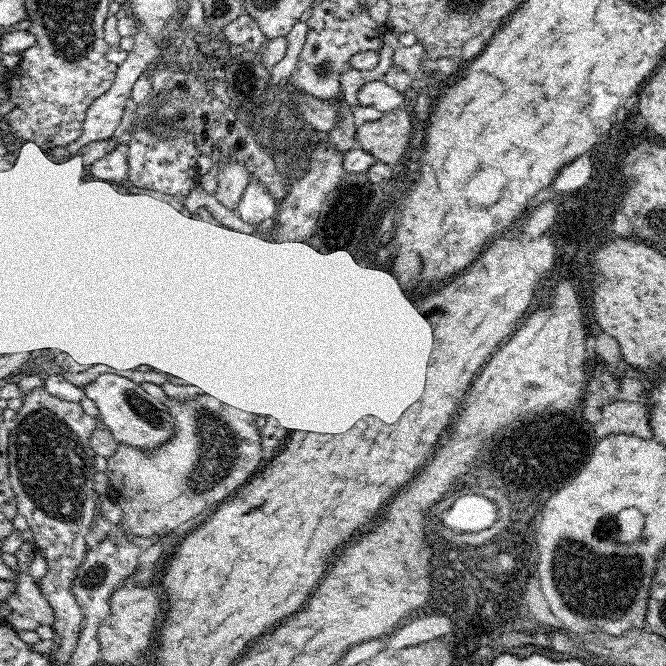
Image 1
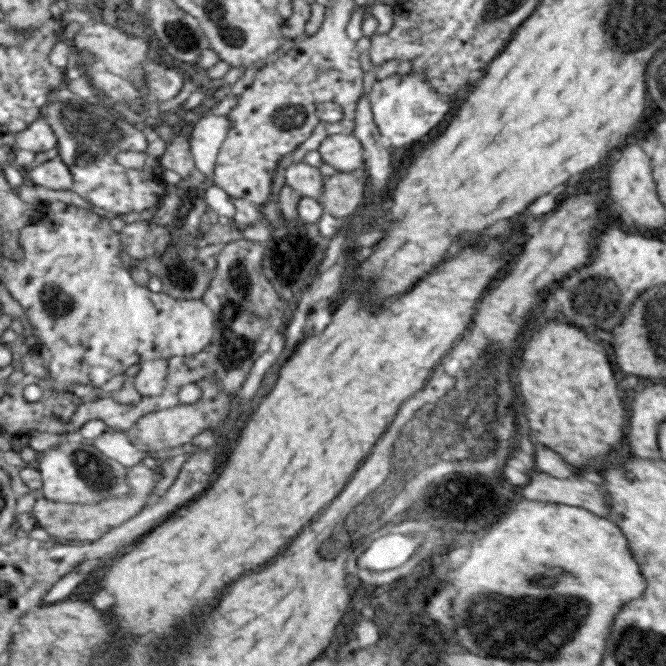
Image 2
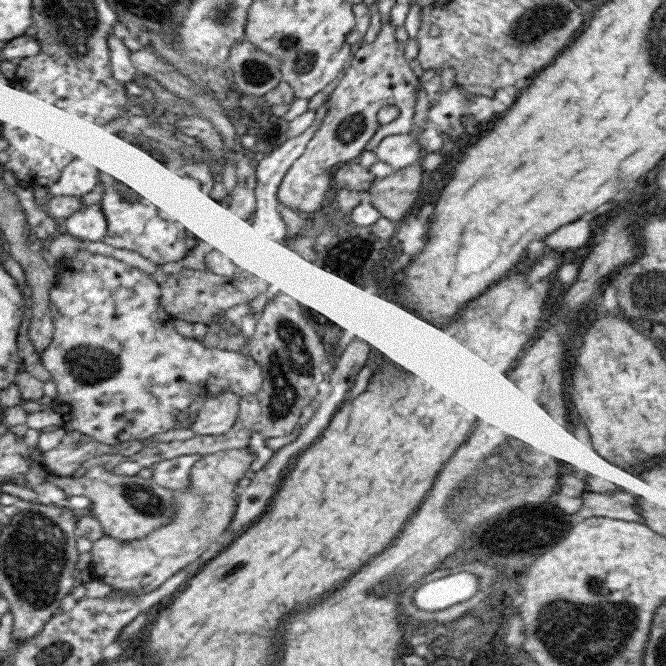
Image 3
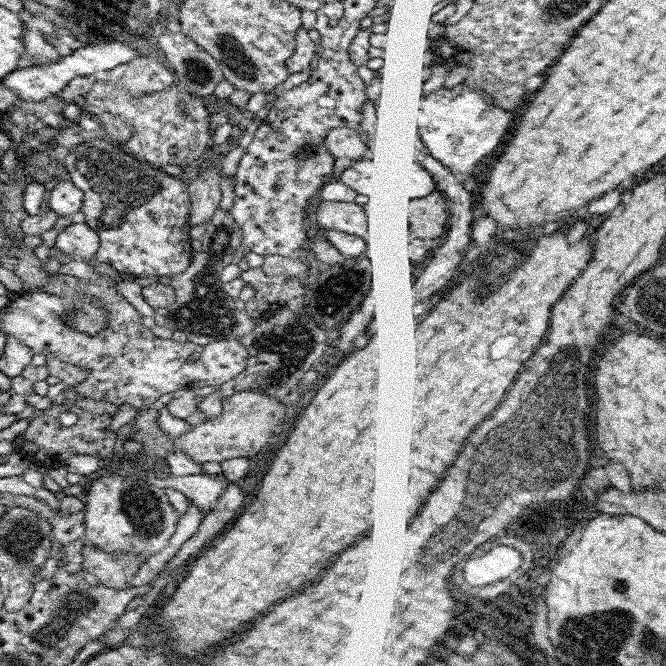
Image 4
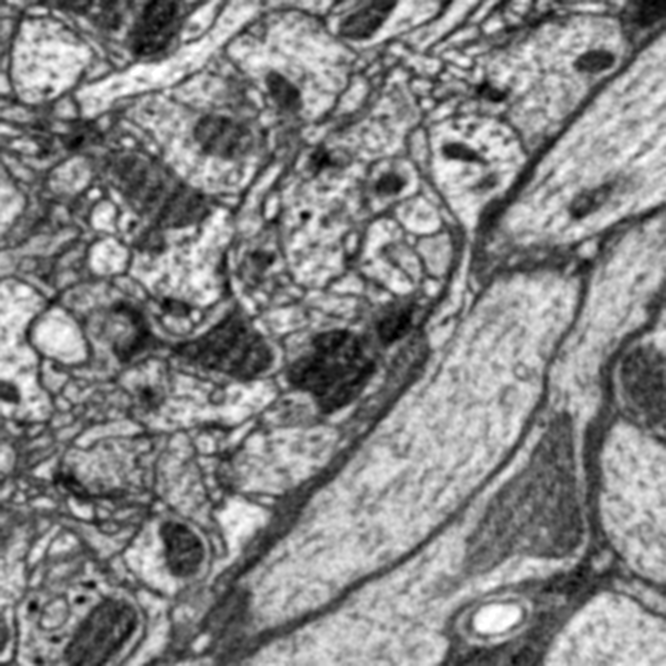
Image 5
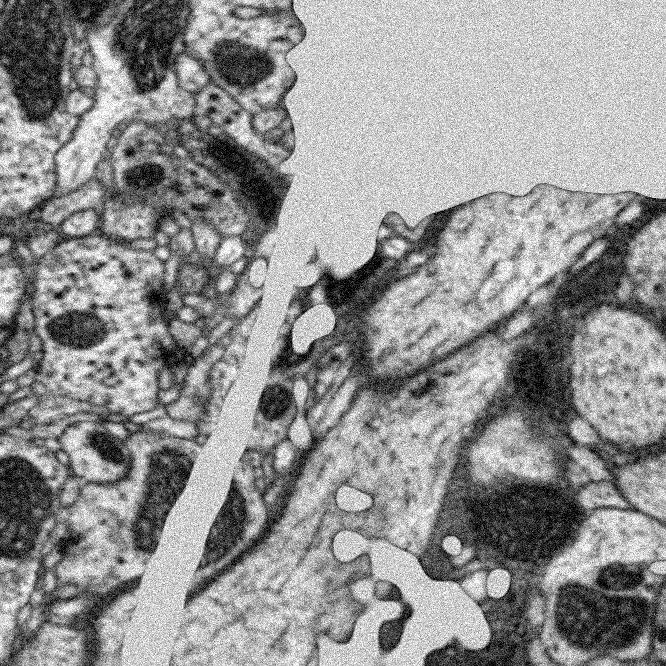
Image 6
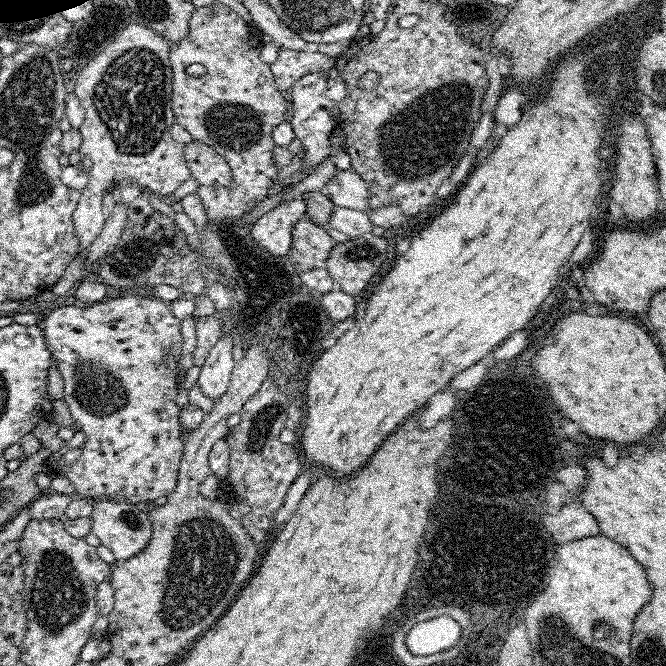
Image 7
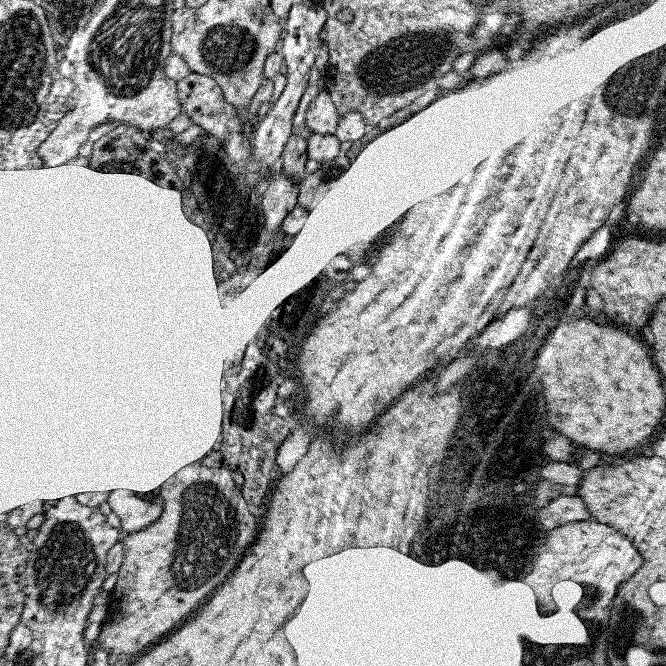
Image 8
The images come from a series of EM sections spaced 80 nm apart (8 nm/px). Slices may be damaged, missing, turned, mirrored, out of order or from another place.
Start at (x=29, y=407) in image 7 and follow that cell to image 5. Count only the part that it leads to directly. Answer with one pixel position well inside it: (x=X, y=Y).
(x=0, y=321)

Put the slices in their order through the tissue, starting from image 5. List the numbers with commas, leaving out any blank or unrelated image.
5, 4, 2, 3, 1, 6, 8, 7

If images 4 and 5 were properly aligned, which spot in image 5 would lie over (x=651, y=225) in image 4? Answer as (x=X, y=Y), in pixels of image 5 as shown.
(x=632, y=280)

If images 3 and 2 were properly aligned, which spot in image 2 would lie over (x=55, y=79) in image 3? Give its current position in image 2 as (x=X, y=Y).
(x=6, y=64)

